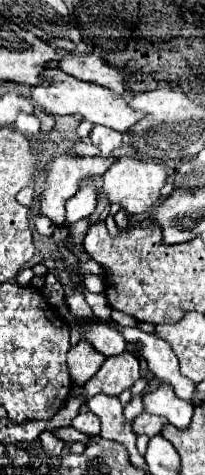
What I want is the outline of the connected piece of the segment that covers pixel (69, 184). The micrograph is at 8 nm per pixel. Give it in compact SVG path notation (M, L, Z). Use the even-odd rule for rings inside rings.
M55 157L47 163L47 183L41 195L39 213L51 219L57 227L65 225L65 201L75 195L83 179L99 179L115 157Z

